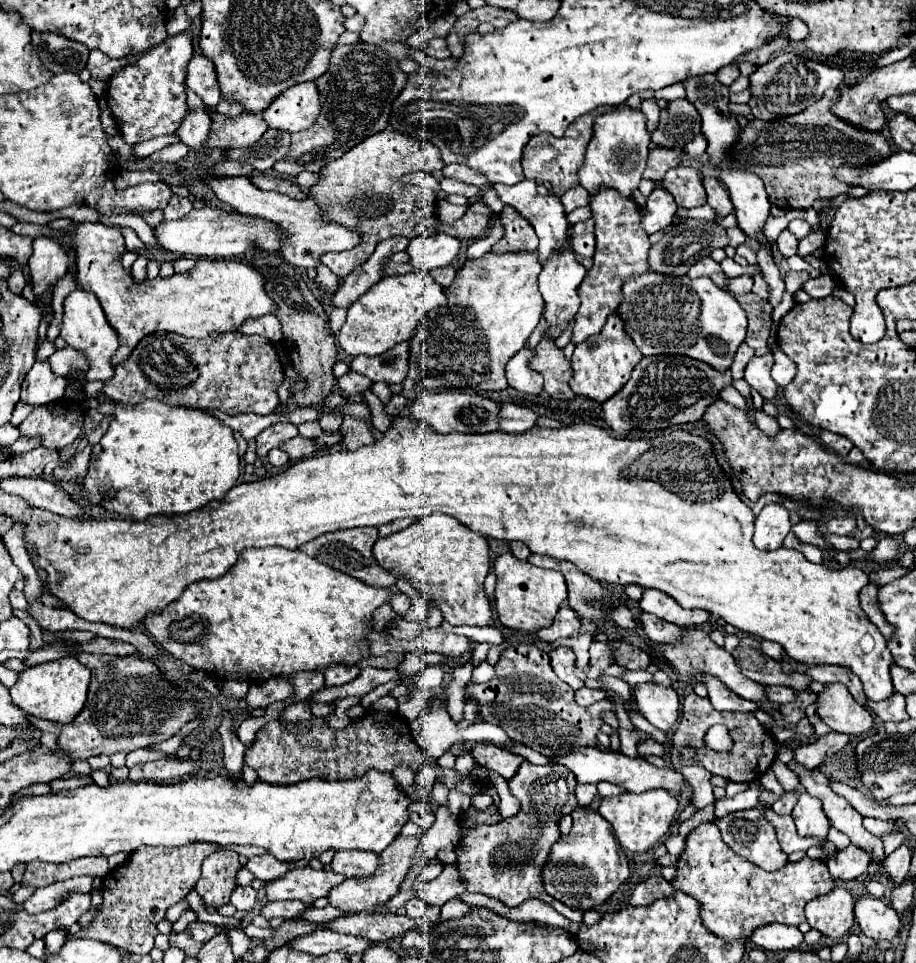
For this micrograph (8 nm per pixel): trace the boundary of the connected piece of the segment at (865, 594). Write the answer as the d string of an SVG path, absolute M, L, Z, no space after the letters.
M872 584L864 586L864 590L860 592L860 606L862 606L862 610L868 614L868 618L870 618L872 622L876 622L876 626L878 626L878 630L884 634L884 638L890 638L890 636L892 636L892 626L888 626L888 624L884 622L884 614L880 614L880 610L878 610L876 592L878 592L878 588L874 588Z

